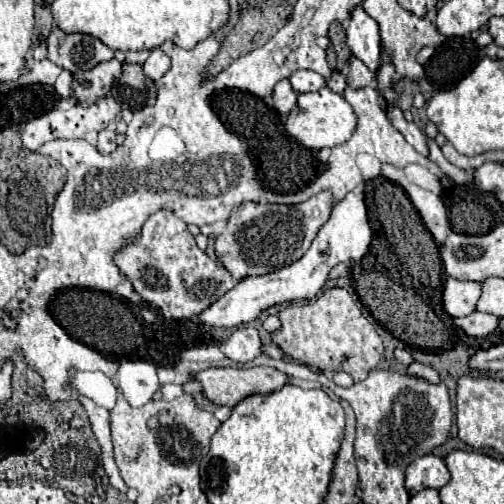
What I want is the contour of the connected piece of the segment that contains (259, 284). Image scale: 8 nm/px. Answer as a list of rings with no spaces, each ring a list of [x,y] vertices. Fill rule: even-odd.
[[[347,194],[331,212],[331,218],[321,226],[317,238],[313,240],[311,248],[293,264],[253,278],[243,278],[233,290],[229,290],[223,298],[213,302],[199,314],[199,322],[207,326],[225,326],[237,328],[243,324],[253,322],[265,308],[289,302],[289,300],[309,300],[317,292],[321,292],[329,270],[339,262],[361,260],[371,244],[371,228],[367,218],[367,208],[363,202],[363,194]]]

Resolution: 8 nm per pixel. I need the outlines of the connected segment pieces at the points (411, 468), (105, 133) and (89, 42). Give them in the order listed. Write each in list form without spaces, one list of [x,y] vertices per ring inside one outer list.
[[[427,454],[415,458],[405,470],[405,488],[415,494],[425,488],[443,488],[449,480],[449,470],[443,464],[443,458]]]
[[[111,128],[101,130],[101,132],[99,132],[97,148],[99,148],[99,152],[103,152],[103,154],[113,152],[113,150],[117,148],[117,142],[115,142],[115,130],[111,130]]]
[[[61,28],[51,30],[47,38],[47,50],[49,60],[69,72],[91,70],[95,64],[115,56],[115,52],[99,38],[89,34],[67,34]]]

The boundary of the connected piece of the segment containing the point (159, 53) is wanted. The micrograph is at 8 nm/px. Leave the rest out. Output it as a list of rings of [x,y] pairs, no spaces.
[[[153,48],[151,50],[151,56],[145,60],[145,64],[143,64],[143,70],[147,72],[147,76],[151,78],[151,80],[159,80],[165,72],[167,72],[167,68],[171,66],[171,60],[169,60],[169,56],[161,50],[161,48]]]

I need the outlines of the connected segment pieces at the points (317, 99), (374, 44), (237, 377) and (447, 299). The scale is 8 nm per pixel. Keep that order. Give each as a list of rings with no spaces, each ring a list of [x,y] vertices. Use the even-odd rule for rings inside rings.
[[[323,86],[317,92],[303,92],[297,96],[297,108],[289,114],[285,122],[285,130],[289,136],[299,140],[305,148],[309,150],[319,150],[319,148],[333,148],[337,144],[343,144],[345,140],[351,138],[355,130],[355,114],[347,100],[341,94],[331,92],[327,86]]]
[[[363,8],[351,12],[351,22],[347,28],[347,46],[351,54],[357,56],[371,72],[381,66],[381,36],[377,22],[365,14]]]
[[[257,366],[257,368],[207,368],[201,370],[193,376],[193,380],[197,380],[201,384],[201,390],[205,394],[205,398],[213,404],[221,404],[221,406],[229,406],[233,408],[239,400],[243,400],[249,394],[269,394],[273,390],[279,390],[283,384],[287,384],[287,376],[275,368],[265,368],[265,366]]]
[[[447,278],[443,290],[443,310],[449,316],[467,316],[475,310],[479,294],[481,294],[479,282]]]

